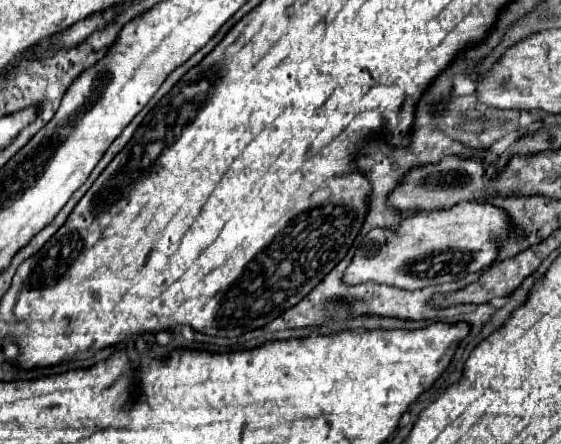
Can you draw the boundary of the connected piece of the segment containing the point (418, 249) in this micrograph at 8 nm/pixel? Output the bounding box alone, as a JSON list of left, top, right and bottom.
[344,202,508,290]

